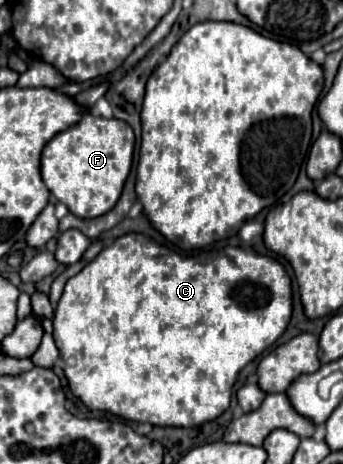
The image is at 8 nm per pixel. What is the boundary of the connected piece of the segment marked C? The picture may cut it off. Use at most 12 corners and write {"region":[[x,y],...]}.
{"region":[[119,236],[53,338],[91,410],[221,416],[293,314],[253,248]]}

